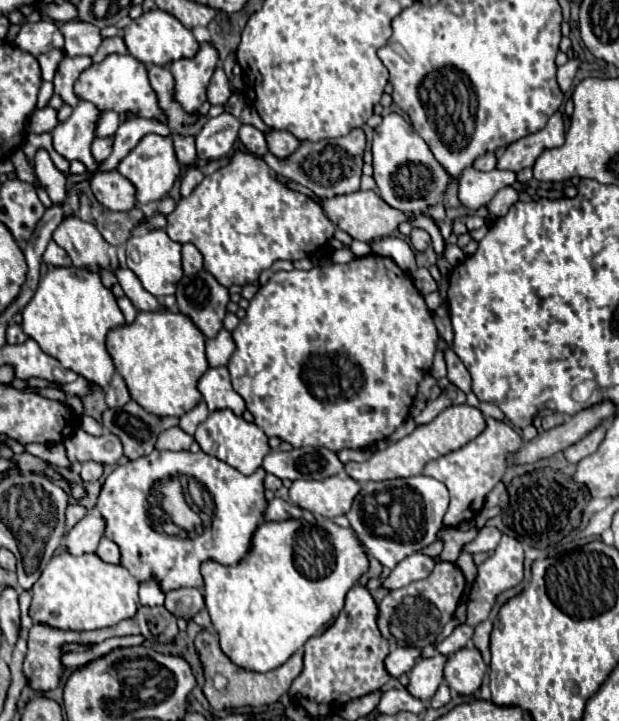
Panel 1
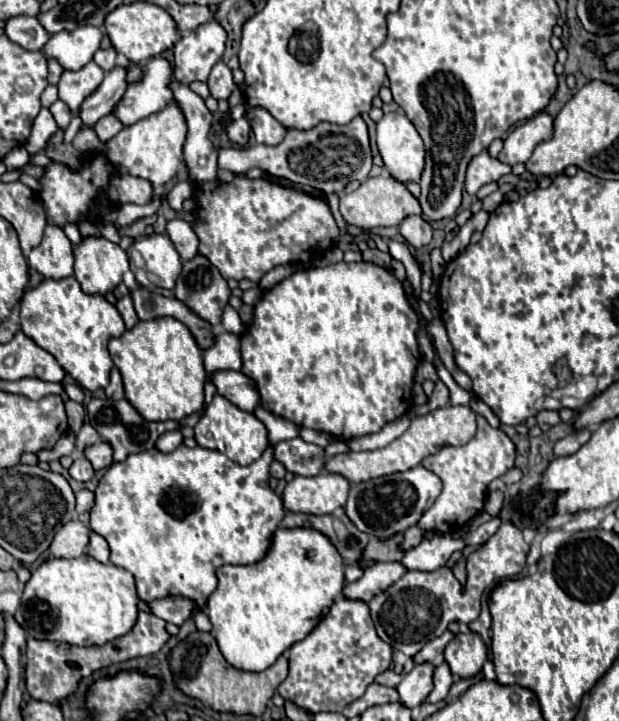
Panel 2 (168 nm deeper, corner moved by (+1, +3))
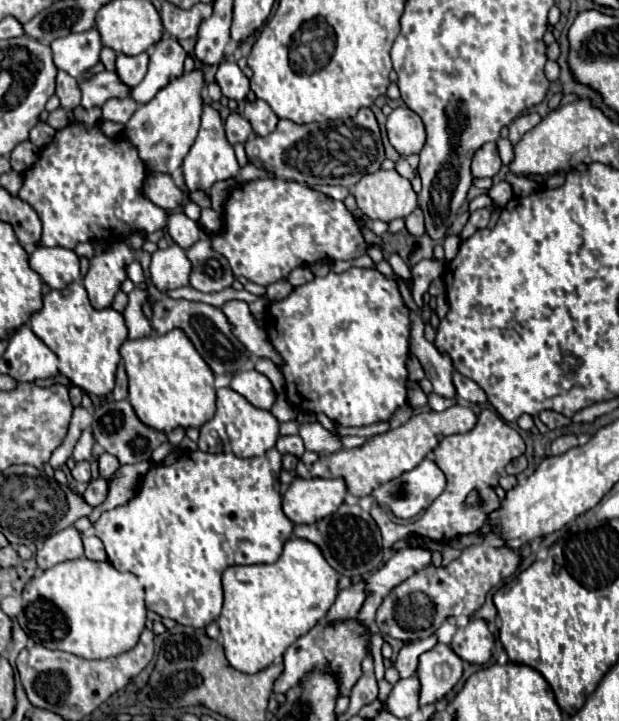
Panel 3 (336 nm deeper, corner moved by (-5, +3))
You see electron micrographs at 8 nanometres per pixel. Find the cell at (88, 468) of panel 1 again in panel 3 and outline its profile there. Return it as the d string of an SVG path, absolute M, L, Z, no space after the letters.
M76 462L72 476L76 482L90 482L92 480L92 472L90 472L90 462Z

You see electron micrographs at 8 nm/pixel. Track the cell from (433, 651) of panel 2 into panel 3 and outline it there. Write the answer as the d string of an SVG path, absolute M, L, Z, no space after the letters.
M430 636L428 640L418 640L418 642L410 642L406 644L398 658L396 658L396 668L400 672L400 678L408 678L408 676L416 676L418 672L418 660L424 652L432 650L438 644L438 636Z

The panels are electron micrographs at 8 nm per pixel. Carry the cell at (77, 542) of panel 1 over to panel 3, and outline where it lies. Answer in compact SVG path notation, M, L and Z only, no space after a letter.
M68 526L44 542L44 546L36 554L36 560L38 560L38 568L46 570L60 562L76 560L82 556L84 556L82 534L74 526Z

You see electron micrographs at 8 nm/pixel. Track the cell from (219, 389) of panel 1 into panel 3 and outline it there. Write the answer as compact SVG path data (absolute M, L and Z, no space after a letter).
M244 370L244 372L232 374L230 388L238 392L240 396L244 396L252 406L262 408L262 410L270 410L276 398L276 392L270 380L256 370Z

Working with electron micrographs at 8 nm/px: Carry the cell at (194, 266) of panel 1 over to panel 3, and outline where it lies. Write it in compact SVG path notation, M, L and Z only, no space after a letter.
M174 212L168 218L168 234L180 248L188 250L202 238L202 228L198 222L190 220L184 212Z

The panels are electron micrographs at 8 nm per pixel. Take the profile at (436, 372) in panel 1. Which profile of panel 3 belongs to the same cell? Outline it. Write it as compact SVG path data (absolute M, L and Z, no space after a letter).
M410 356L408 358L408 378L410 378L410 382L420 382L422 378L424 378L424 368L422 368L422 364L420 364L420 360L416 358L416 356Z

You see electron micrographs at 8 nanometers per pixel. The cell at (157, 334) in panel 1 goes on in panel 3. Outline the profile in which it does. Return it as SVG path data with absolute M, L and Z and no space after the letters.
M180 328L166 334L152 332L138 340L124 340L120 356L130 380L128 400L144 424L170 432L176 426L200 428L204 422L212 420L216 412L214 372Z

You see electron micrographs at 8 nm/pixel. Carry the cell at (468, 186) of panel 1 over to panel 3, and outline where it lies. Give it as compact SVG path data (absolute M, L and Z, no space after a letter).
M496 142L484 144L484 148L480 148L472 158L472 176L474 178L492 178L500 172L500 168L502 168L502 162L500 162Z

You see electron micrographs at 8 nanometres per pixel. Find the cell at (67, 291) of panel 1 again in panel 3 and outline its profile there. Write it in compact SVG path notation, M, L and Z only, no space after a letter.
M78 282L68 284L62 290L50 290L44 296L42 310L30 318L32 332L58 356L58 370L74 386L88 394L104 396L114 388L114 376L120 362L120 344L128 336L124 316L114 308L96 310L86 294L86 288Z

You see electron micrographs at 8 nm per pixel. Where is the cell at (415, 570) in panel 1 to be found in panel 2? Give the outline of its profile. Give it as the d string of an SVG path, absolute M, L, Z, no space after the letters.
M376 562L374 566L368 566L364 570L360 580L352 584L344 584L342 594L350 600L362 600L368 604L376 594L384 592L404 574L406 574L406 568L400 562Z

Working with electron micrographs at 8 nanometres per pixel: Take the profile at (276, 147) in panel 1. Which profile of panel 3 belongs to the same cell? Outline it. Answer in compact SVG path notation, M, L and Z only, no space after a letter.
M264 100L248 102L244 110L244 118L252 124L258 136L268 136L278 126L278 116L272 112L272 108Z

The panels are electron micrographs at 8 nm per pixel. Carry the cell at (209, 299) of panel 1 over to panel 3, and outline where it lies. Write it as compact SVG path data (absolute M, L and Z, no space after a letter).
M208 236L198 240L192 248L186 250L188 260L192 262L190 286L200 292L218 292L234 282L232 270L228 268L228 260L218 252L212 252L208 244Z

